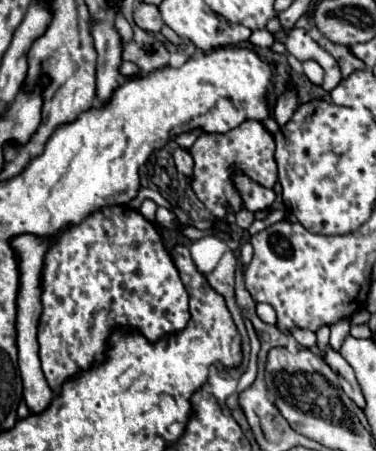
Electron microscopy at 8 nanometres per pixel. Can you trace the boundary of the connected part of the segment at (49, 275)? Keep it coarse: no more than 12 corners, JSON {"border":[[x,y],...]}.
{"border":[[124,205],[46,255],[40,359],[56,395],[114,327],[186,327],[158,231]]}

